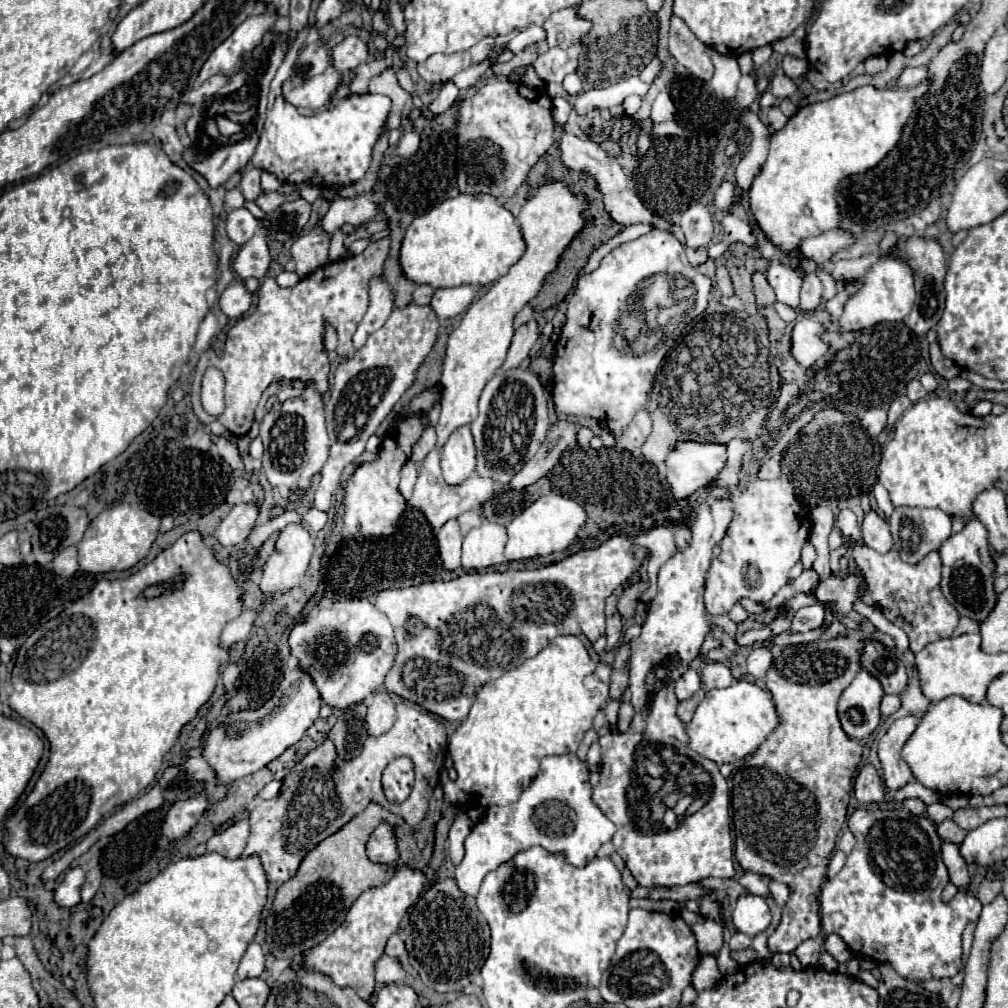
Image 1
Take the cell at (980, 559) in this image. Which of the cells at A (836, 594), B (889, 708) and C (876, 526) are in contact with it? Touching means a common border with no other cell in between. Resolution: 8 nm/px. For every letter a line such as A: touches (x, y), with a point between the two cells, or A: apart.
A: apart
B: apart
C: apart

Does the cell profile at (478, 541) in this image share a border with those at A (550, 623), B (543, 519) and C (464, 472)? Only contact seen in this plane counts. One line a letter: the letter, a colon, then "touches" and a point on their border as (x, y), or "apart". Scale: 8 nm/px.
A: touches (480, 571)
B: touches (505, 544)
C: apart

